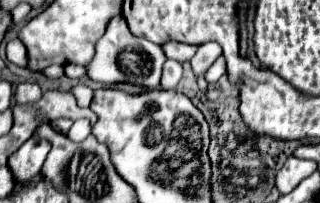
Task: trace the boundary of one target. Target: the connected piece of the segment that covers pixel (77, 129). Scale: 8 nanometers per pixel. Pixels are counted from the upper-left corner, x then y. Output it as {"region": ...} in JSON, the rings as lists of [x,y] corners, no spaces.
{"region":[[[82,118],[82,120],[76,120],[76,122],[72,124],[72,128],[68,130],[68,138],[76,140],[76,142],[84,140],[84,138],[86,138],[88,134],[90,134],[90,120],[88,120],[88,118]]]}

